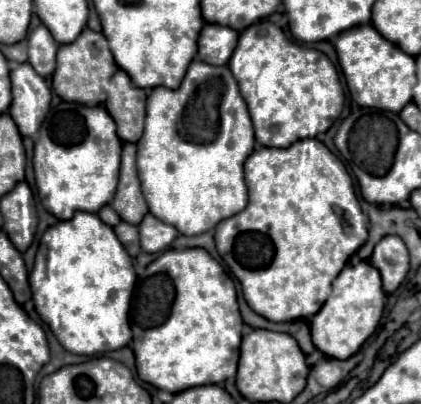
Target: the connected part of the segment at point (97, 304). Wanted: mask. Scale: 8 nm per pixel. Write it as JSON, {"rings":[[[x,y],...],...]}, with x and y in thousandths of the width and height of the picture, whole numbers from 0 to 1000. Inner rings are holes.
{"rings":[[[188,522],[173,542],[140,547],[116,562],[93,601],[83,661],[69,681],[78,745],[93,785],[116,804],[140,849],[178,879],[226,879],[273,869],[311,844],[306,809],[306,745],[321,710],[321,666],[311,636],[283,601],[268,562],[245,552],[235,532]]]}

